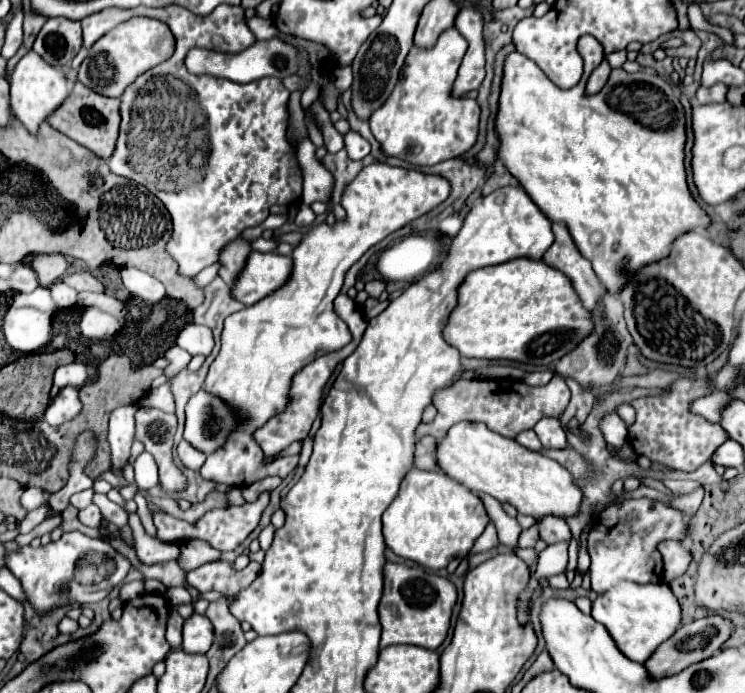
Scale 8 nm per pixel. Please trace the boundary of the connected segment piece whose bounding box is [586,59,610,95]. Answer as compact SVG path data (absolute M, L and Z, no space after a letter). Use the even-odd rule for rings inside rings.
M604 59L604 61L592 71L592 75L590 75L590 79L588 79L588 87L586 87L588 93L590 93L590 95L592 95L592 93L598 93L598 91L604 87L608 75L610 75L610 65L608 65L608 61Z

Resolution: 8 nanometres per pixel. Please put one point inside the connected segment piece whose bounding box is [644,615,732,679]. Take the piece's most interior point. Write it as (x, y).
(694, 642)

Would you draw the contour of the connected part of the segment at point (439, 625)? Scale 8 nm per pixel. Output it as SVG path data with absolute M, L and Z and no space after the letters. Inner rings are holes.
M386 563L384 593L378 605L378 615L382 623L380 647L394 643L408 643L436 651L440 643L446 639L454 603L456 603L456 587L446 577L428 573L424 567Z

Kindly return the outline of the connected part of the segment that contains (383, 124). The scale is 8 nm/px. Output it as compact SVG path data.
M454 27L444 31L432 49L410 49L398 87L370 117L370 131L384 155L426 167L460 157L476 143L480 107L474 99L456 99L452 95L452 85L466 49L466 39Z

